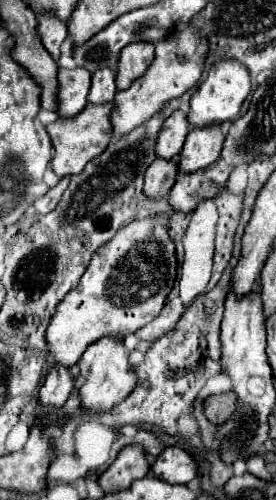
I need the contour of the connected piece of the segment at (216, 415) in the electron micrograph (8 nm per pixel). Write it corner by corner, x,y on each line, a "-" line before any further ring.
224,392
224,394
216,394
206,398
204,402
204,414
208,416
208,420
212,424
224,424
224,420
228,420
232,416
232,412
236,412
236,394
232,392

